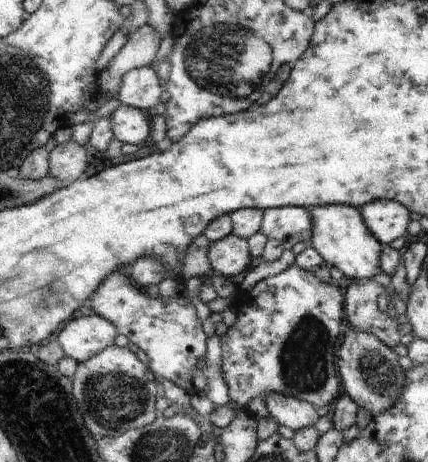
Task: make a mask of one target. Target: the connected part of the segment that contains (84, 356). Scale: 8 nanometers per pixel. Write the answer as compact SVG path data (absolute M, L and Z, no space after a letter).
M95 313L67 322L57 339L66 356L82 363L114 345L116 332L116 325Z

